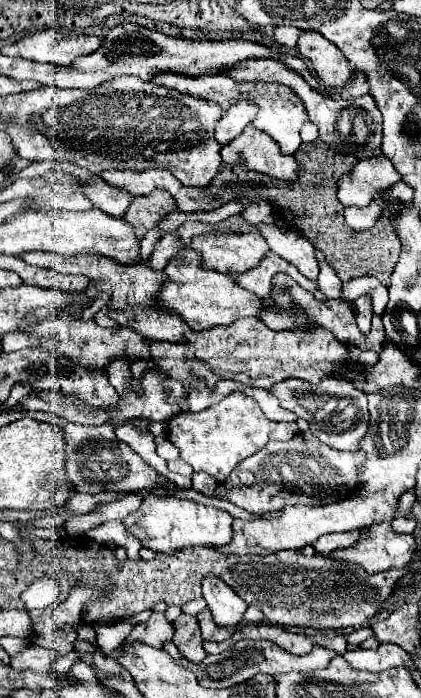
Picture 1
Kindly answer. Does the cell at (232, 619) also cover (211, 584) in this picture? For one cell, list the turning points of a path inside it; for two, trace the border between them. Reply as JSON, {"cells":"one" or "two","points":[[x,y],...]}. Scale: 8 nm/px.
{"cells":"one","points":[[214,602]]}

